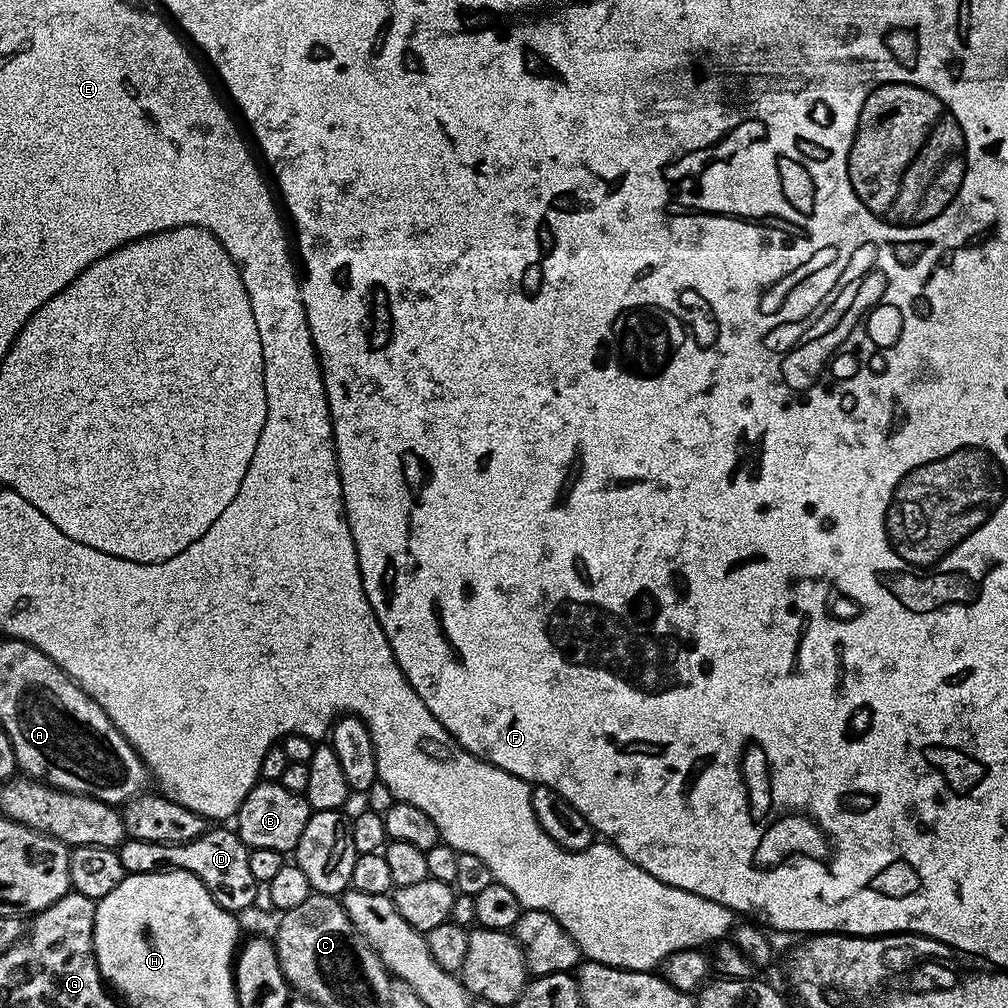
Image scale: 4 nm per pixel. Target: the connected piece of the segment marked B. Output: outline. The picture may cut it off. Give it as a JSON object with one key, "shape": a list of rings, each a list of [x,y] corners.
{"shape":[[[284,782],[256,783],[236,811],[234,830],[249,849],[278,850],[288,854],[298,846],[298,838],[302,838],[302,830],[306,830],[306,822],[313,811],[299,791],[291,792],[286,785]]]}

